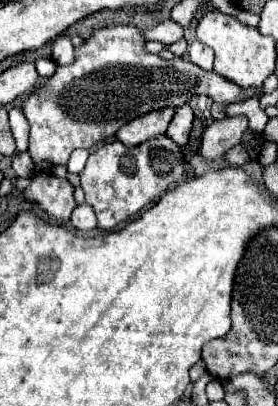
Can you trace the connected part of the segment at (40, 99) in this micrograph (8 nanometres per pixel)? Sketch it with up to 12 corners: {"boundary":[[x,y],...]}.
{"boundary":[[96,26],[22,102],[34,162],[66,164],[146,112],[242,90]]}

